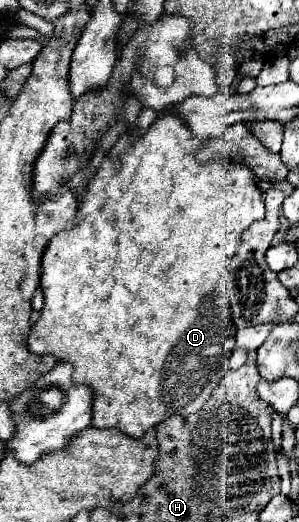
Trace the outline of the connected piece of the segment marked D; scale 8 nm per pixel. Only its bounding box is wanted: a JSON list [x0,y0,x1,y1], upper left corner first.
[28,111,264,437]

